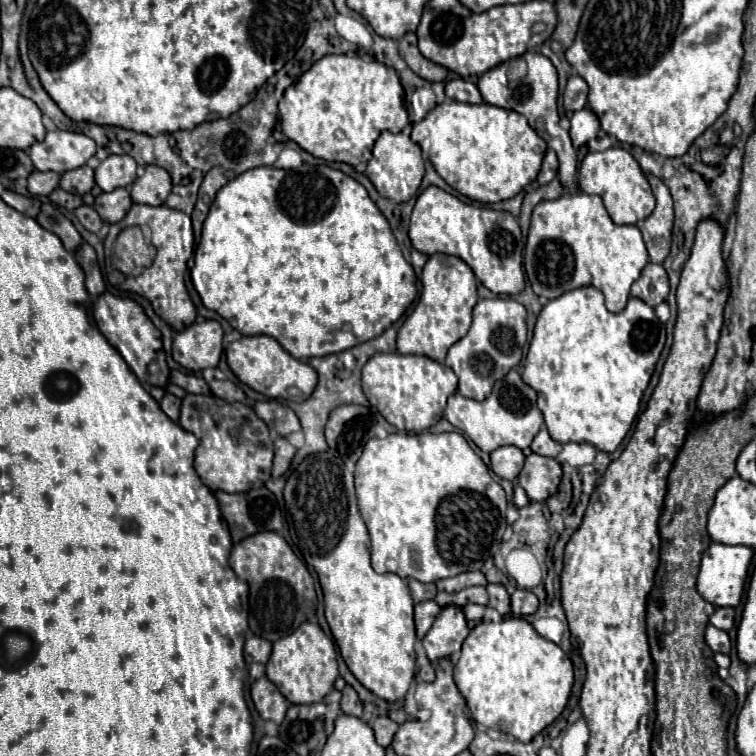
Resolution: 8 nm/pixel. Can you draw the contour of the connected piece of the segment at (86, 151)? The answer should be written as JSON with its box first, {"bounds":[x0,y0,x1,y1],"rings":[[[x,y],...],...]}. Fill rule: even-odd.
{"bounds":[26,131,96,173],"rings":[[[46,131],[44,141],[36,141],[26,149],[38,171],[64,173],[86,165],[94,155],[96,143],[84,133],[72,131]]]}

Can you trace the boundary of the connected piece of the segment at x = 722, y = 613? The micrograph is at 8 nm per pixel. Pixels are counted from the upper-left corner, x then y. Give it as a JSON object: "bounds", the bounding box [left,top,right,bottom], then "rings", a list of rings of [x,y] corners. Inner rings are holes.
{"bounds":[710,607,734,631],"rings":[[[718,607],[710,617],[710,623],[722,631],[730,631],[734,625],[734,609],[732,607]]]}

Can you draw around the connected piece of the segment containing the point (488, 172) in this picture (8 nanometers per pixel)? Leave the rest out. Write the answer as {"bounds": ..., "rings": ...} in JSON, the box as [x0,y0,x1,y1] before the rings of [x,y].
{"bounds":[412,101,546,203],"rings":[[[460,101],[438,103],[420,123],[412,125],[412,141],[418,143],[424,151],[428,151],[428,159],[432,161],[434,169],[452,189],[466,195],[468,199],[482,203],[496,203],[516,197],[528,183],[536,179],[546,151],[544,139],[536,135],[536,131],[528,125],[524,115],[488,103],[478,105]]]}

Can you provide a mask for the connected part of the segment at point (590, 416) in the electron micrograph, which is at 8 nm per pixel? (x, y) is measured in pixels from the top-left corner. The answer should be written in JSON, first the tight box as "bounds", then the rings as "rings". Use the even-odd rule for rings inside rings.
{"bounds":[522,285,666,453],"rings":[[[592,285],[566,291],[548,301],[538,315],[522,377],[538,393],[538,409],[544,415],[550,435],[560,443],[586,441],[600,451],[612,453],[622,443],[640,411],[642,393],[654,373],[664,341],[666,331],[654,315],[654,309],[636,297],[630,297],[626,309],[620,313],[610,313],[604,305],[602,291]]]}

